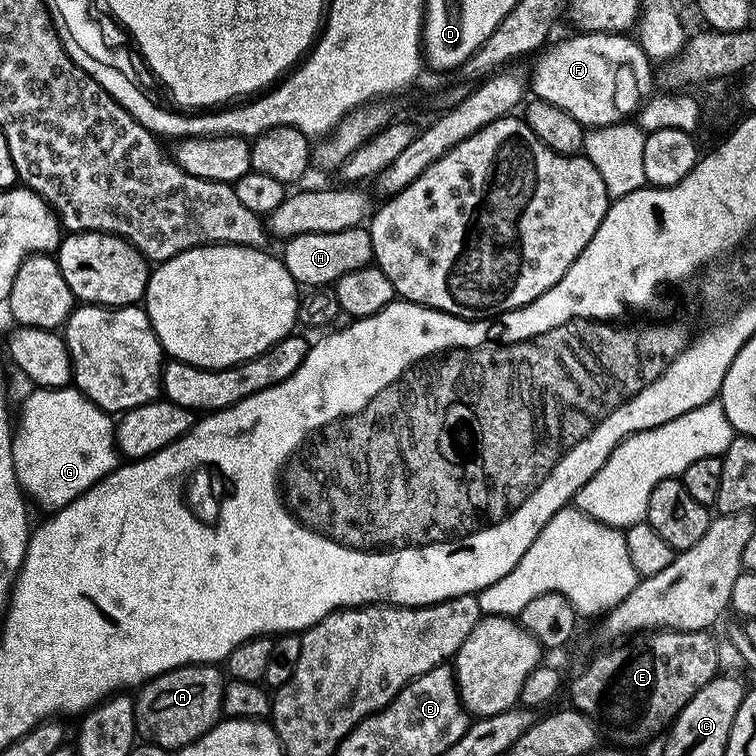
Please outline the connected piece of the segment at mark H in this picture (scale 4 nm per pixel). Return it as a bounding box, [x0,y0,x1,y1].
[282,227,374,290]

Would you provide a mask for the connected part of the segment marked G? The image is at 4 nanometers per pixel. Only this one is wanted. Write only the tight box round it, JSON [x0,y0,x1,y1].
[12,386,122,510]

